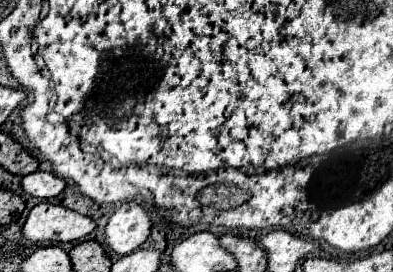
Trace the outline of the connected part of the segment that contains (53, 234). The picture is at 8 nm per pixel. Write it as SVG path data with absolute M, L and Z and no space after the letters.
M38 203L28 213L22 235L30 241L78 241L92 233L96 223L72 209L52 203Z

